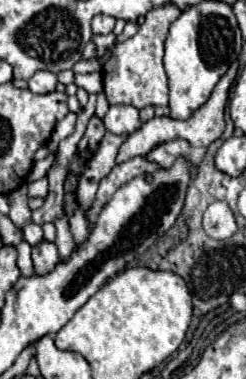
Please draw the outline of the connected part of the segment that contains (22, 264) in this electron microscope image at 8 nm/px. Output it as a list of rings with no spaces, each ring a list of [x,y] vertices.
[[[27,241],[19,243],[17,247],[17,267],[21,271],[23,277],[31,277],[33,275],[33,263],[31,263],[31,245]]]

